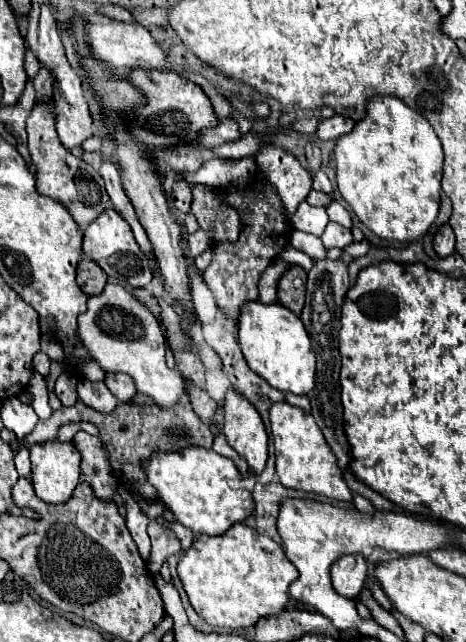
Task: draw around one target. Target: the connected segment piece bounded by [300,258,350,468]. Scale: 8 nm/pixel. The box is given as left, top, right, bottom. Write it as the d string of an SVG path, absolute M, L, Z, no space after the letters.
M338 258L338 260L314 260L312 270L308 272L308 292L306 292L306 304L300 314L306 332L312 340L312 348L316 352L316 384L312 392L308 394L312 402L312 416L316 418L318 428L322 430L326 444L330 446L332 454L338 460L340 468L348 468L348 442L344 434L344 420L342 420L342 404L340 404L340 352L338 352L338 332L340 332L340 308L342 300L350 288L350 278L348 278L348 264Z

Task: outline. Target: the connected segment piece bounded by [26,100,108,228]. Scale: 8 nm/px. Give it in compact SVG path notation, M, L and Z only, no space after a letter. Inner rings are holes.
M44 100L36 102L32 108L28 120L26 120L26 132L28 132L28 150L32 156L32 162L36 166L36 188L40 194L46 194L60 204L64 204L78 226L88 226L108 204L108 196L102 184L102 176L98 170L94 170L88 162L82 158L76 158L70 154L70 150L64 148L64 144L58 138L56 132L56 112L54 102ZM76 178L76 182L74 182Z

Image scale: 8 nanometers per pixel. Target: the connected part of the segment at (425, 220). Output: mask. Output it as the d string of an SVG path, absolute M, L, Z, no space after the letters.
M376 96L368 102L368 114L364 120L356 122L354 130L336 140L334 148L336 178L342 198L350 204L354 214L364 226L368 226L376 236L384 240L412 242L422 240L438 216L440 210L440 178L442 178L442 144L432 130L430 122L408 108L402 100L394 96Z

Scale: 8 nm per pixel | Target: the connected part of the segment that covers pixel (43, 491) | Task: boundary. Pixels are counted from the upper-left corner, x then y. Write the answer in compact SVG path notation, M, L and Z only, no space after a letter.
M44 442L34 444L30 448L30 462L32 462L32 484L38 498L48 504L62 504L70 500L74 488L80 484L80 454L72 444L66 442Z

